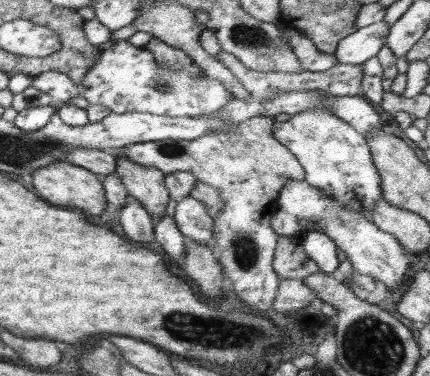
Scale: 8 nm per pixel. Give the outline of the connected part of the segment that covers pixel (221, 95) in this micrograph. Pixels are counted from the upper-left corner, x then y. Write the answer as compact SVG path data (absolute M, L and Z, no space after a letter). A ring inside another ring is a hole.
M127 39L109 42L97 48L100 48L101 54L97 62L89 68L81 84L75 84L66 74L49 71L33 76L31 86L52 96L54 102L67 104L71 97L81 95L87 99L89 105L100 104L111 112L148 112L171 118L213 116L219 114L219 110L234 99L231 97L233 93L215 77L209 77L202 70L199 73L189 73L171 69L169 65L161 65L151 51L135 47ZM159 78L169 84L167 89L157 89Z

